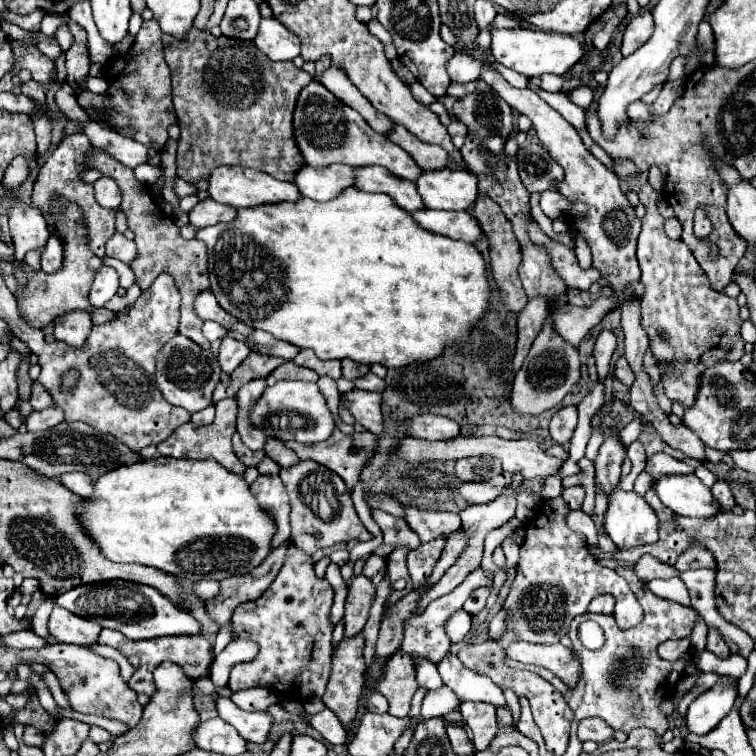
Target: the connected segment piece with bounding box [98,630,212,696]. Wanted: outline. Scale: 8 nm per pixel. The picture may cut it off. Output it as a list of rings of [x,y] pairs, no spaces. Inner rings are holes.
[[[102,630],[100,636],[98,636],[98,644],[106,644],[106,646],[112,646],[116,648],[118,652],[122,652],[126,658],[134,656],[140,660],[138,664],[138,670],[132,674],[132,678],[128,680],[128,686],[136,692],[144,692],[144,694],[152,694],[154,692],[154,682],[152,682],[152,672],[154,668],[164,662],[164,660],[172,660],[172,662],[178,662],[184,666],[184,670],[190,674],[190,678],[200,678],[210,662],[212,662],[212,648],[210,648],[210,642],[206,636],[202,634],[194,634],[194,636],[162,636],[162,638],[150,638],[150,640],[130,640],[126,638],[122,632],[116,632],[116,630]]]

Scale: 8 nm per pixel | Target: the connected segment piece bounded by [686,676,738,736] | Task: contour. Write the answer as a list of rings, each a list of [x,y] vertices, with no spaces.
[[[722,676],[712,690],[698,696],[690,704],[686,714],[686,728],[696,736],[704,736],[714,730],[714,726],[718,726],[720,720],[732,710],[736,694],[738,692],[732,688],[732,678]]]

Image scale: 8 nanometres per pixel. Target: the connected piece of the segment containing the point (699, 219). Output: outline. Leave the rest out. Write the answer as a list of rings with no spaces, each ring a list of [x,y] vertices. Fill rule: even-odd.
[[[698,210],[696,218],[694,218],[694,230],[696,230],[698,238],[706,238],[710,234],[710,220],[706,218],[706,214],[702,210]]]

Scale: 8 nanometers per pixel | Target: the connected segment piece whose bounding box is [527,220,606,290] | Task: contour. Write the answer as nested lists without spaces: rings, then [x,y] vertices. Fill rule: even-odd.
[[[530,220],[527,225],[528,235],[531,241],[548,252],[552,268],[556,270],[556,274],[566,282],[568,288],[576,288],[576,290],[588,290],[592,282],[598,282],[600,286],[606,286],[606,280],[600,278],[598,270],[590,268],[590,270],[582,270],[578,266],[576,254],[567,246],[560,244],[549,238],[541,230],[535,220]]]

